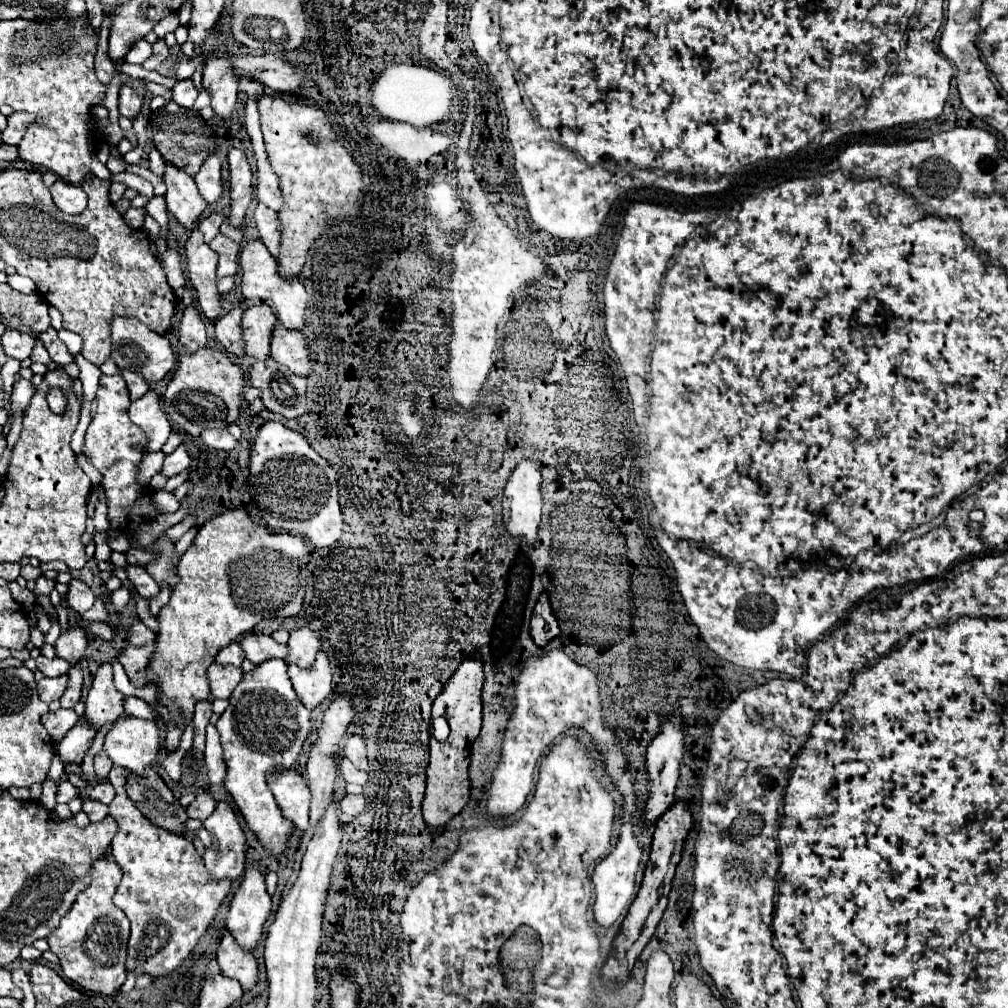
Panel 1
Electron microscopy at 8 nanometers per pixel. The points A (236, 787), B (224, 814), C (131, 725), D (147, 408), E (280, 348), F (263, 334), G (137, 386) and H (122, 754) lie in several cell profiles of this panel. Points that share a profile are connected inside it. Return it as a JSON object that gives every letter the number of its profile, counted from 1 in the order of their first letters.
{"A":1,"B":2,"C":3,"D":4,"E":5,"F":6,"G":7,"H":3}

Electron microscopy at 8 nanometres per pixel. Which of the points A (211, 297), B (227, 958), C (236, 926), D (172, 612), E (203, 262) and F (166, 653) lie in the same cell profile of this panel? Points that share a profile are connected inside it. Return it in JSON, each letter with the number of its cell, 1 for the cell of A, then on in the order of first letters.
{"A":1,"B":2,"C":3,"D":4,"E":1,"F":4}

